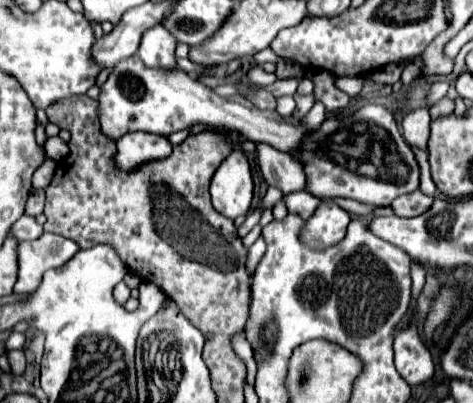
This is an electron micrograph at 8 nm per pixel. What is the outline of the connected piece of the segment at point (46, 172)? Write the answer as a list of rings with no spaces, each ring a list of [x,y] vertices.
[[[47,158],[33,174],[33,188],[45,188],[49,186],[51,182],[51,176],[53,176],[53,170],[55,170],[55,162],[51,158]]]

